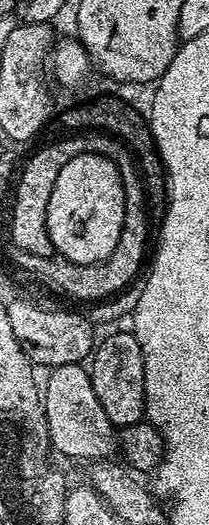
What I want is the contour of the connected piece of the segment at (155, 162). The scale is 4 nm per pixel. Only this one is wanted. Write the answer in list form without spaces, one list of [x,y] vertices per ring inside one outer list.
[[[99,95],[88,103],[79,103],[76,107],[67,107],[63,112],[58,112],[57,123],[64,127],[67,133],[103,132],[119,139],[134,155],[138,164],[138,171],[142,176],[149,204],[149,219],[152,224],[162,224],[167,212],[167,172],[163,169],[163,158],[155,144],[155,138],[151,132],[151,124],[148,116],[143,115],[131,103],[118,99],[115,95]]]

